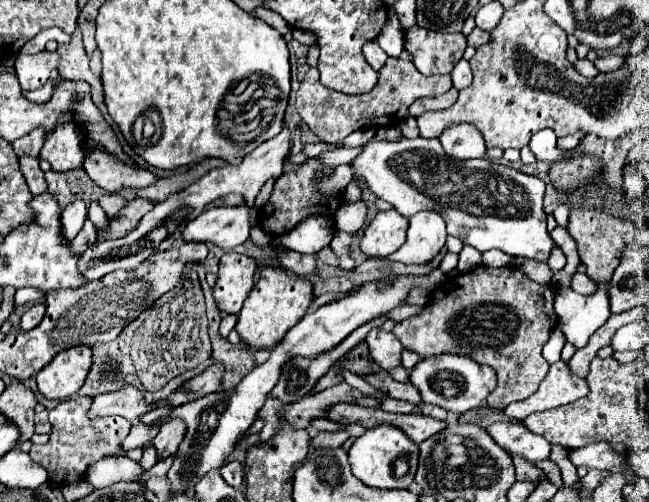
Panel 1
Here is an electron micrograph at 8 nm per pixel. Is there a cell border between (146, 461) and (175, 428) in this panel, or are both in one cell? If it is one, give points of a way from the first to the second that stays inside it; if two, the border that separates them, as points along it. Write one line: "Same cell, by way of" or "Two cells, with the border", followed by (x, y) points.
Two cells, with the border (151, 444), (154, 444), (154, 447), (156, 447), (159, 459)

